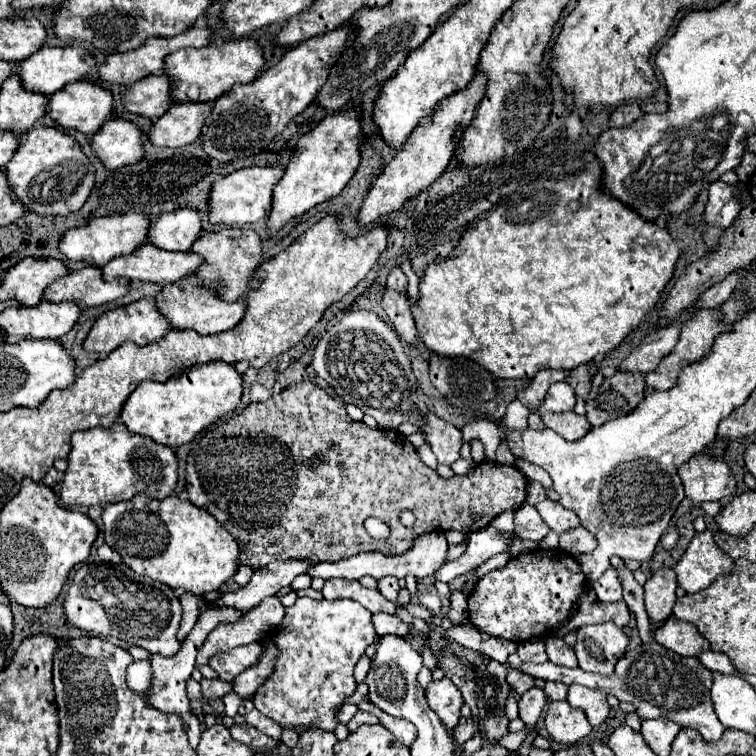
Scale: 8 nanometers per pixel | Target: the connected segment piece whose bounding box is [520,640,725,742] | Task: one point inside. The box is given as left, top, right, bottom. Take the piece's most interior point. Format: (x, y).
(658, 682)

